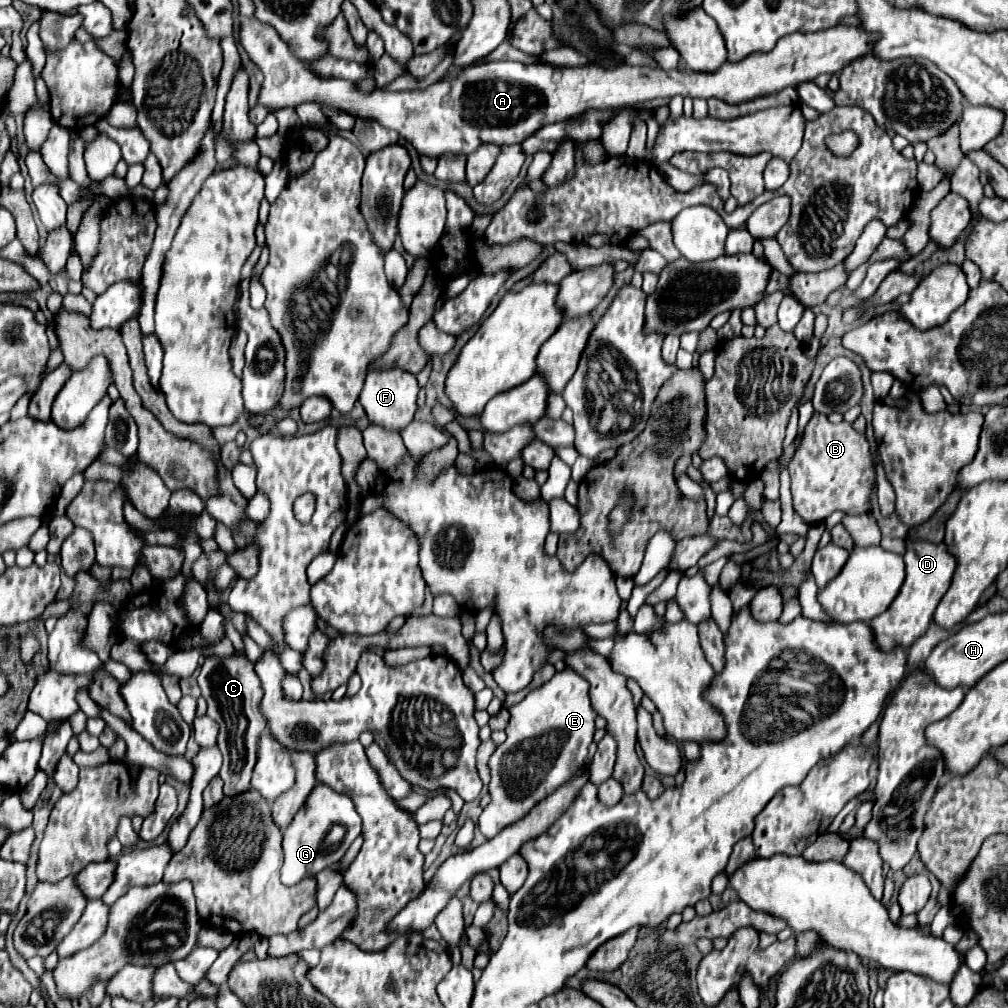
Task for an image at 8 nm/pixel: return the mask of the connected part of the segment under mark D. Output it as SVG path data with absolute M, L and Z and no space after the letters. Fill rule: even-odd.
M919 538L907 540L905 566L907 566L907 576L905 576L899 596L893 600L893 604L883 614L871 620L871 628L883 650L891 650L895 644L901 644L903 648L907 648L929 628L935 608L945 596L945 592L949 590L951 578L957 568L955 556L947 550L945 544L931 544Z

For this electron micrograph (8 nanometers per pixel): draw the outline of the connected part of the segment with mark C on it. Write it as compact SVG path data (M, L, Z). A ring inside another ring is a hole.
M245 656L233 658L207 658L199 672L199 686L207 700L207 716L219 724L217 746L223 754L223 768L219 772L223 780L225 796L237 796L251 788L251 774L257 762L259 736L265 730L265 716L259 710L263 700L261 682L253 670L253 664Z

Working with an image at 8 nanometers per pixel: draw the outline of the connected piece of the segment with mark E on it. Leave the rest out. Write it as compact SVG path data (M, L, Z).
M571 668L557 672L549 682L529 692L525 700L509 708L509 714L507 740L497 746L489 760L491 802L479 818L479 830L487 840L509 824L519 822L537 802L567 782L585 764L587 748L595 734L597 712L589 700L589 684Z

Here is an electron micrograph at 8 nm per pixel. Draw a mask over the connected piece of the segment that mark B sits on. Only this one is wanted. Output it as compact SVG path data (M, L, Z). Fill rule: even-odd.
M815 412L805 428L801 448L789 464L789 476L793 508L807 524L821 524L835 510L845 514L871 512L875 468L871 462L869 442L865 434L857 434L847 422L831 424L827 416L819 416Z

